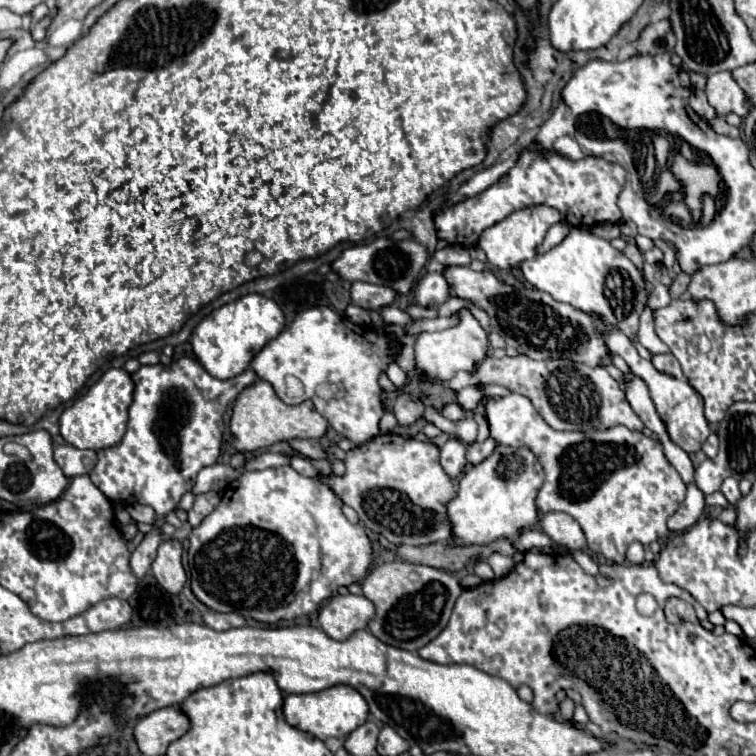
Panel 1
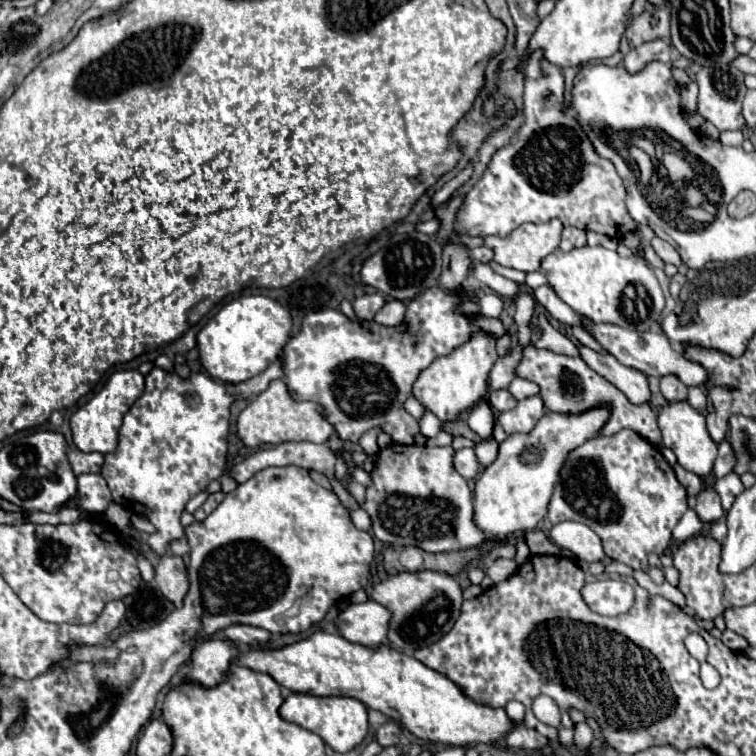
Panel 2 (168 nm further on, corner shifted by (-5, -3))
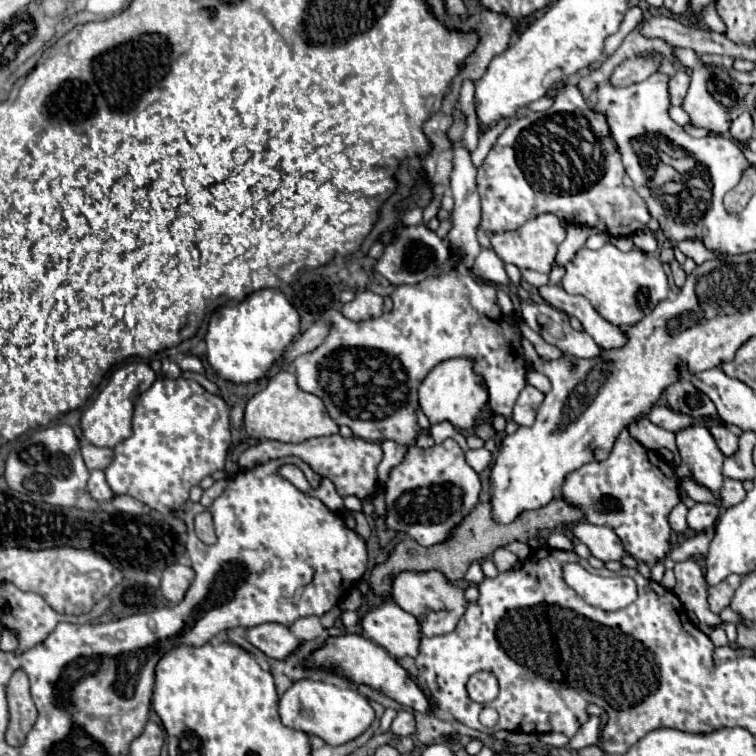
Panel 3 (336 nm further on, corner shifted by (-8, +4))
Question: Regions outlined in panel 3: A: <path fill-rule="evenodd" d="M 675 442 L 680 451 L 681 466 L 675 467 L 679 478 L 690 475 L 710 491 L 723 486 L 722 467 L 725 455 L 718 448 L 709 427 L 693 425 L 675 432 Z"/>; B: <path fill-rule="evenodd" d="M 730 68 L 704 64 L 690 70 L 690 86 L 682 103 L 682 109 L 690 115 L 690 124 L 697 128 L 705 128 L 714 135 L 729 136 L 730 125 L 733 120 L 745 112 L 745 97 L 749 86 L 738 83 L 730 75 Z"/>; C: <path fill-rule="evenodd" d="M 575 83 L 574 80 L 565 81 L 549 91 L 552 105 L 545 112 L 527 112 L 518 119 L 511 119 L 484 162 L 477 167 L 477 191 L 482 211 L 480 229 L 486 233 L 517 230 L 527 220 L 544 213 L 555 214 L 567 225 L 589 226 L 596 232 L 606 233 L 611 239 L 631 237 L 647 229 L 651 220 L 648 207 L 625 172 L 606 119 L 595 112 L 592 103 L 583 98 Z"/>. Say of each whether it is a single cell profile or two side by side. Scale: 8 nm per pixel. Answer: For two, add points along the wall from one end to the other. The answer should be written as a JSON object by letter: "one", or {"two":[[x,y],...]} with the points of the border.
{"A":"one","B":"one","C":"one"}

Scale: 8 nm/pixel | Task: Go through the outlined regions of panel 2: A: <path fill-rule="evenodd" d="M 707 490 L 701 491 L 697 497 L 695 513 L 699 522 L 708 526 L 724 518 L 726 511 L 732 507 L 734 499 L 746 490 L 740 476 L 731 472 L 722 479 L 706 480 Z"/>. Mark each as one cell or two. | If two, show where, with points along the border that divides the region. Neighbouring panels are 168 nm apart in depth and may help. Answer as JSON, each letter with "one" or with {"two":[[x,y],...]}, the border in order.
{"A":{"two":[[715,479],[711,488],[718,497],[720,506],[725,512]]}}

